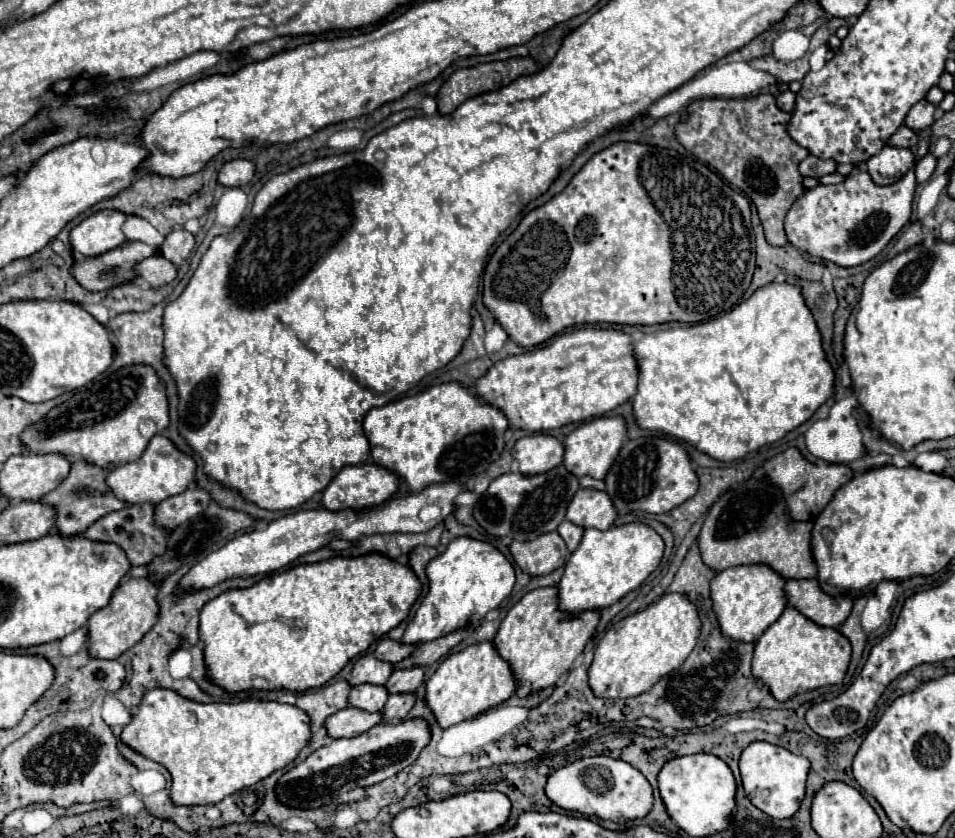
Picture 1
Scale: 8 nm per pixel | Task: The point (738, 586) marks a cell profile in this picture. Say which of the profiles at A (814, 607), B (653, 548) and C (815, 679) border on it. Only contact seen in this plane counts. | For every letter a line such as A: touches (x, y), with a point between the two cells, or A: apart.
A: touches (784, 593)
B: apart
C: touches (771, 624)

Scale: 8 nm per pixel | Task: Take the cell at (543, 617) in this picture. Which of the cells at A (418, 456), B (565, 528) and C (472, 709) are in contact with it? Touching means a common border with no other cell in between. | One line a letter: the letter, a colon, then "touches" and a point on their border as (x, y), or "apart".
A: apart
B: apart
C: touches (506, 662)

